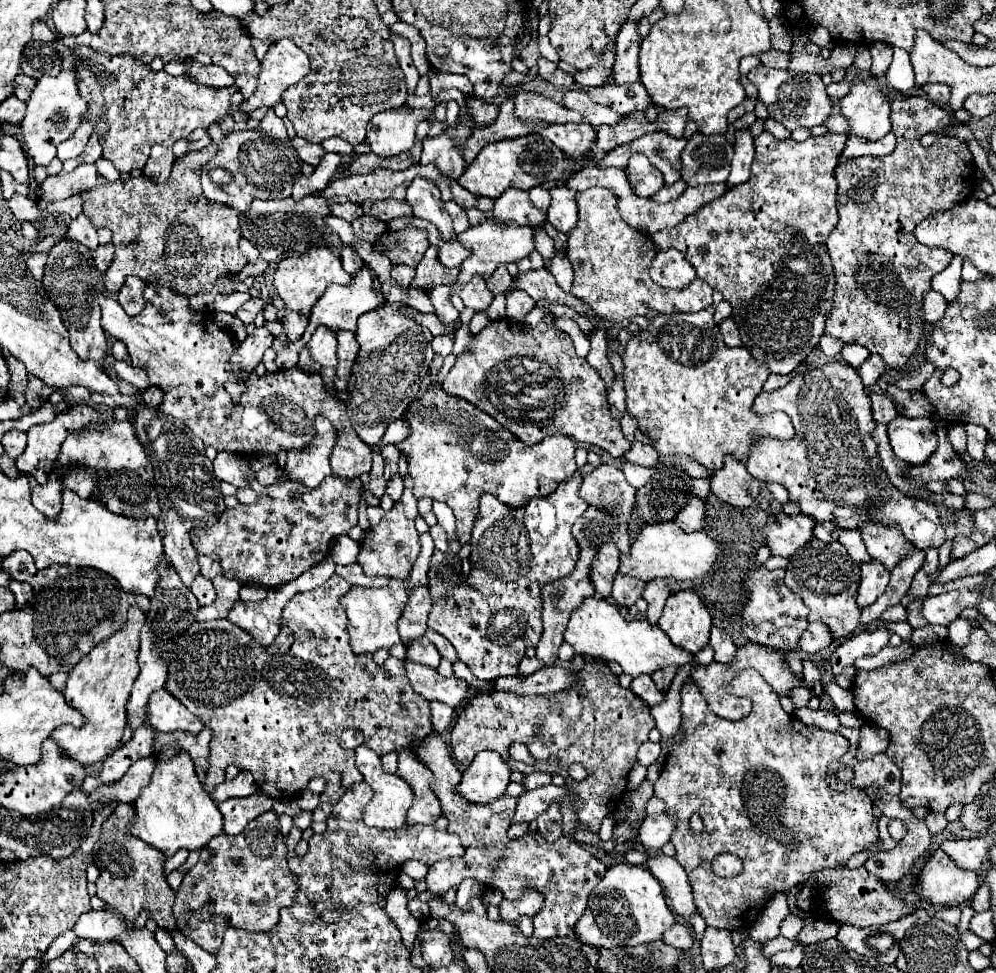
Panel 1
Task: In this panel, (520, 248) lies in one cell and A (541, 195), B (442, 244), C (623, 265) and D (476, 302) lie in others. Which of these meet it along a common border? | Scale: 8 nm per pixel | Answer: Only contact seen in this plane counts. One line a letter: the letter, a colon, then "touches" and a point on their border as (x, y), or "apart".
A: apart
B: touches (465, 247)
C: apart
D: touches (470, 279)

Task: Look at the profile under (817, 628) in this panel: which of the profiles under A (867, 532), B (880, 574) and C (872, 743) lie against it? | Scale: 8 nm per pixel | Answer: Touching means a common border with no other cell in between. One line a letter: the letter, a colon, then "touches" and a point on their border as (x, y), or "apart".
A: apart
B: apart
C: apart

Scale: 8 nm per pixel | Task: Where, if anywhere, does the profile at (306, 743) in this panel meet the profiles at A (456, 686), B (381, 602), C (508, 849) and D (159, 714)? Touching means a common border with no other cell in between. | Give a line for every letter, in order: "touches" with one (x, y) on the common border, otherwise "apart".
A: touches (411, 684)
B: touches (346, 625)
C: touches (419, 739)
D: touches (184, 705)

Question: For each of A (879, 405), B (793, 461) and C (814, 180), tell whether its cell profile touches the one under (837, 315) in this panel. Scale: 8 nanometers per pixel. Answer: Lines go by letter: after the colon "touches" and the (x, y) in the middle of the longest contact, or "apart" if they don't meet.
A: apart
B: apart
C: touches (826, 244)

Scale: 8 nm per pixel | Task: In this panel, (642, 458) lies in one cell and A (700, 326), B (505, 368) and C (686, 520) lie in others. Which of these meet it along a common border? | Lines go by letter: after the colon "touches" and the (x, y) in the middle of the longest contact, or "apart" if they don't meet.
A: touches (655, 450)
B: touches (628, 451)
C: apart

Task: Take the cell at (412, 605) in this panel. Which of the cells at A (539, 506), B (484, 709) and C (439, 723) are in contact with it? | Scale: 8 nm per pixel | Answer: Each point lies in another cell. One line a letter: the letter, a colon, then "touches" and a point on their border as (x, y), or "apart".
A: touches (428, 613)
B: apart
C: apart

